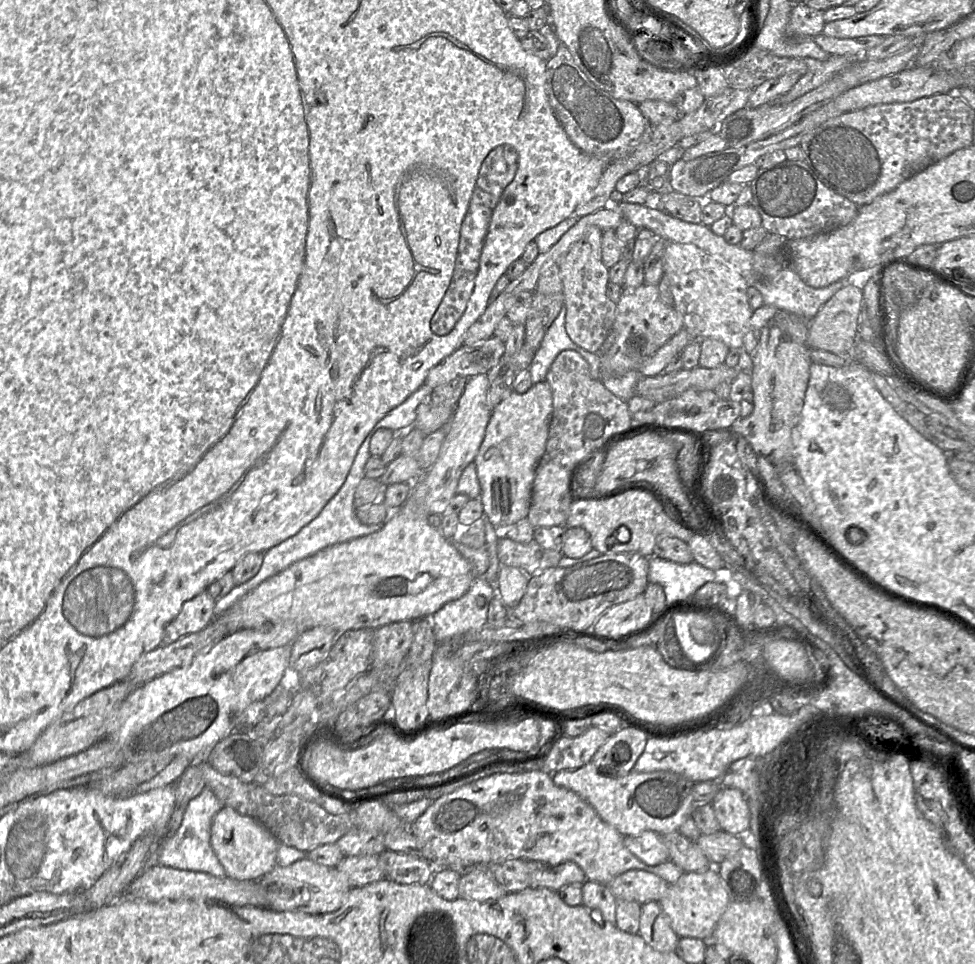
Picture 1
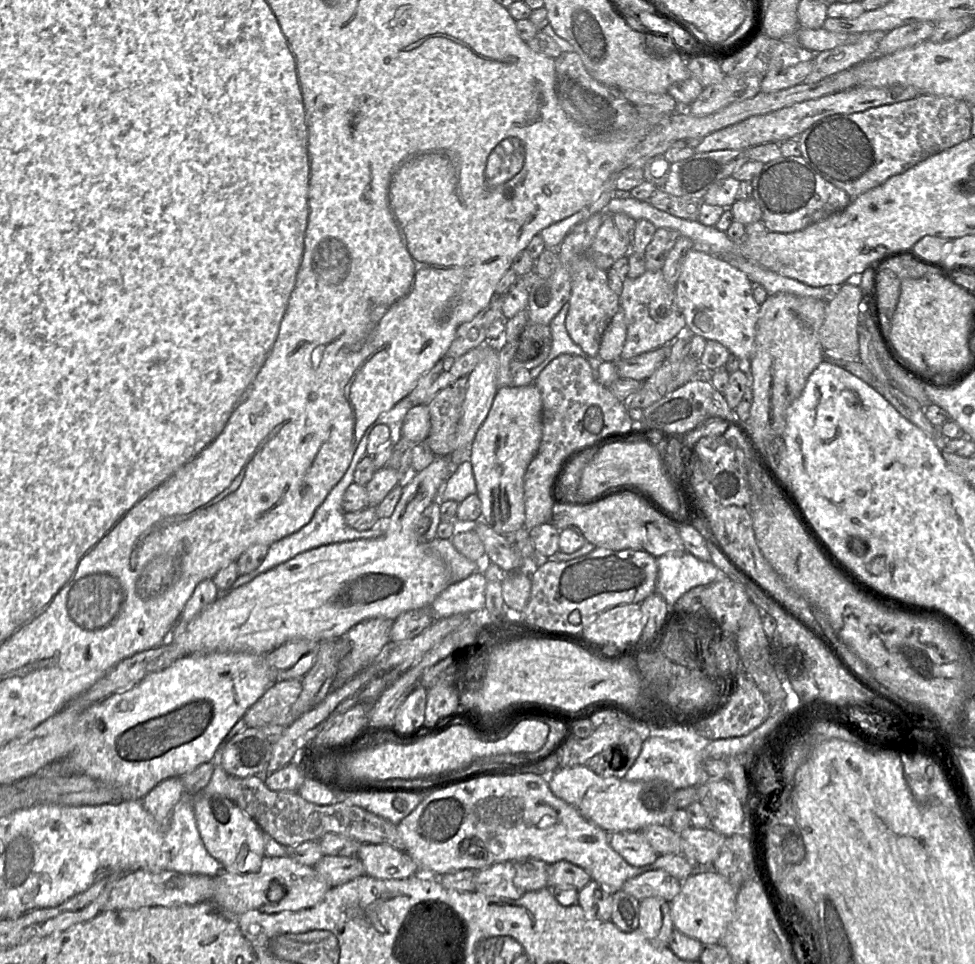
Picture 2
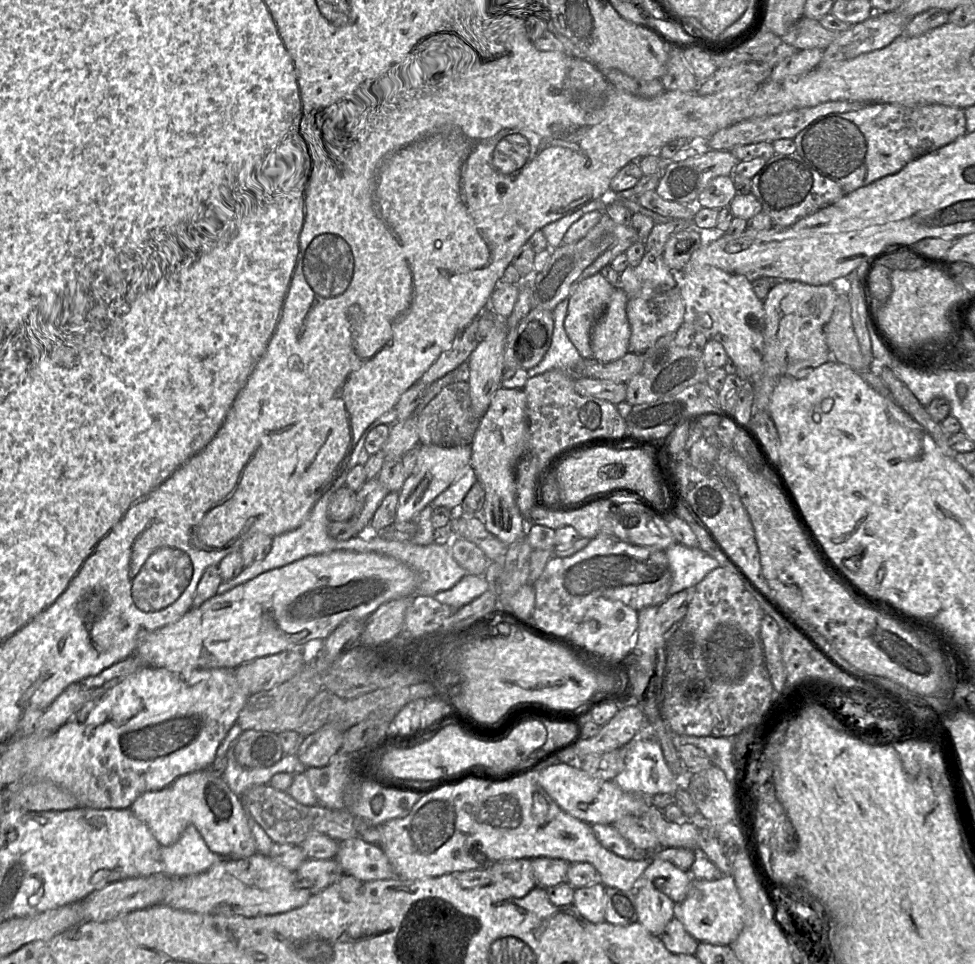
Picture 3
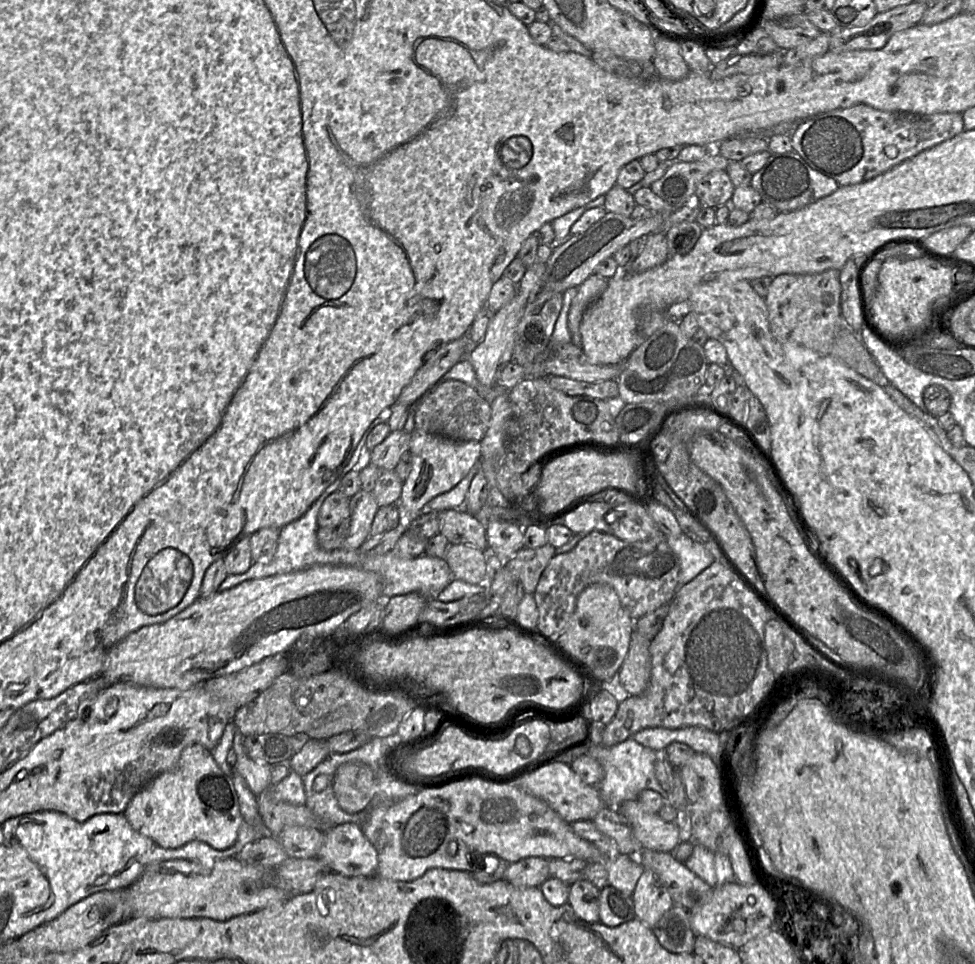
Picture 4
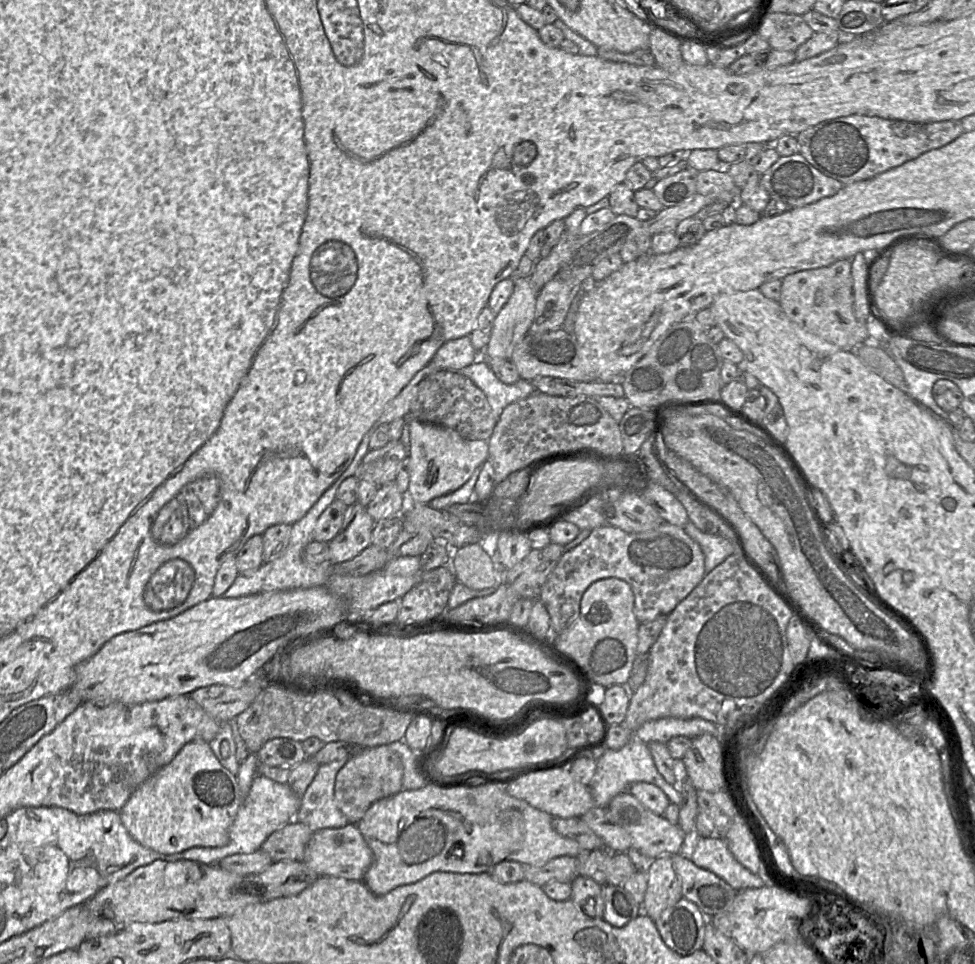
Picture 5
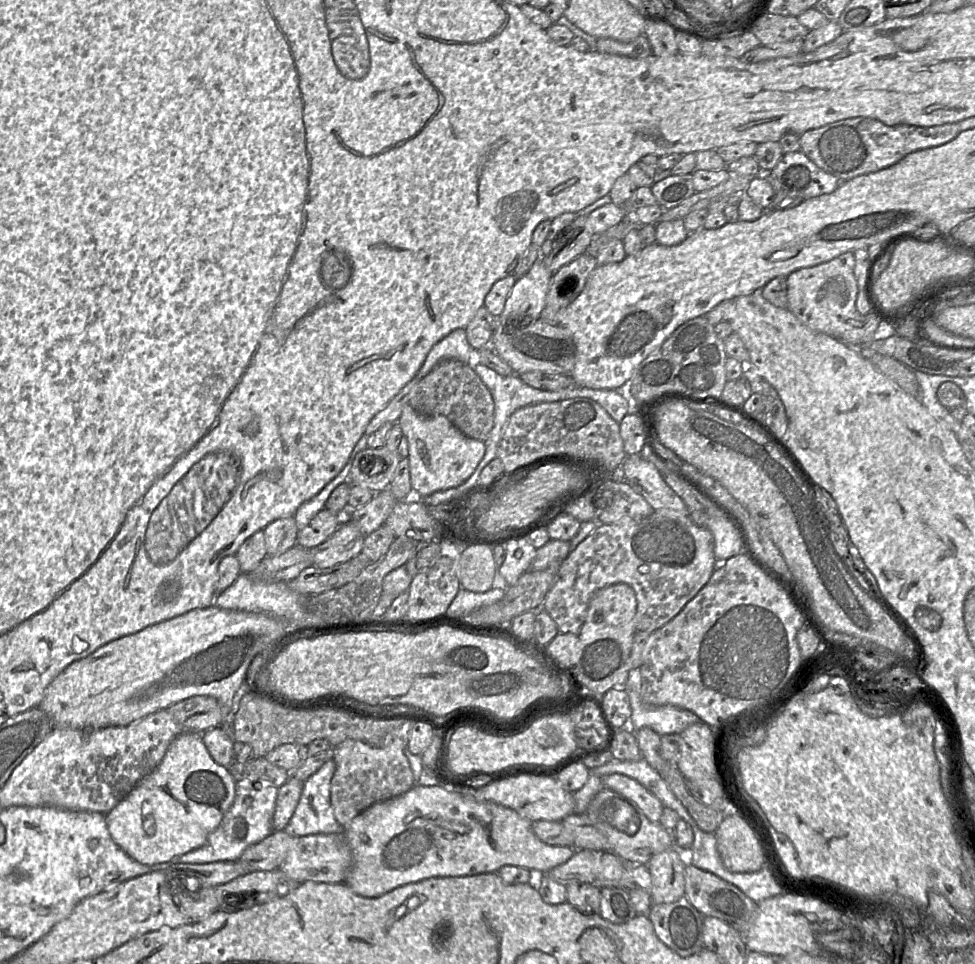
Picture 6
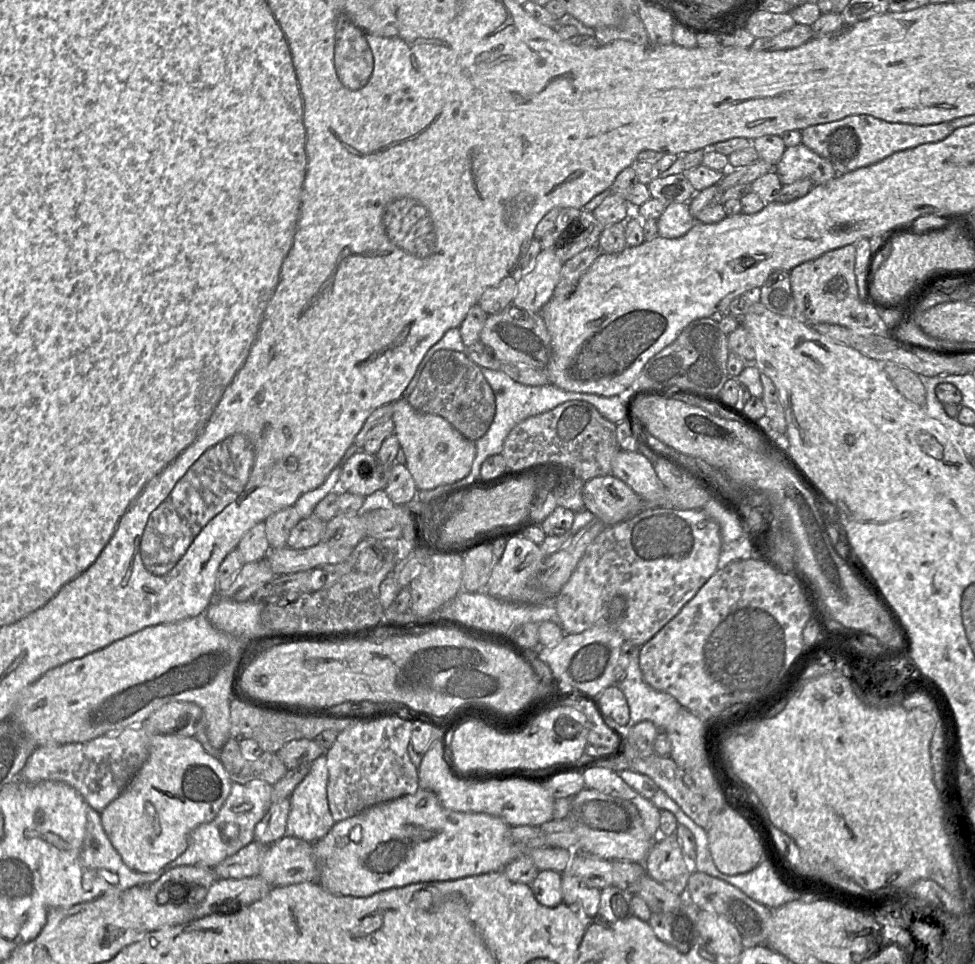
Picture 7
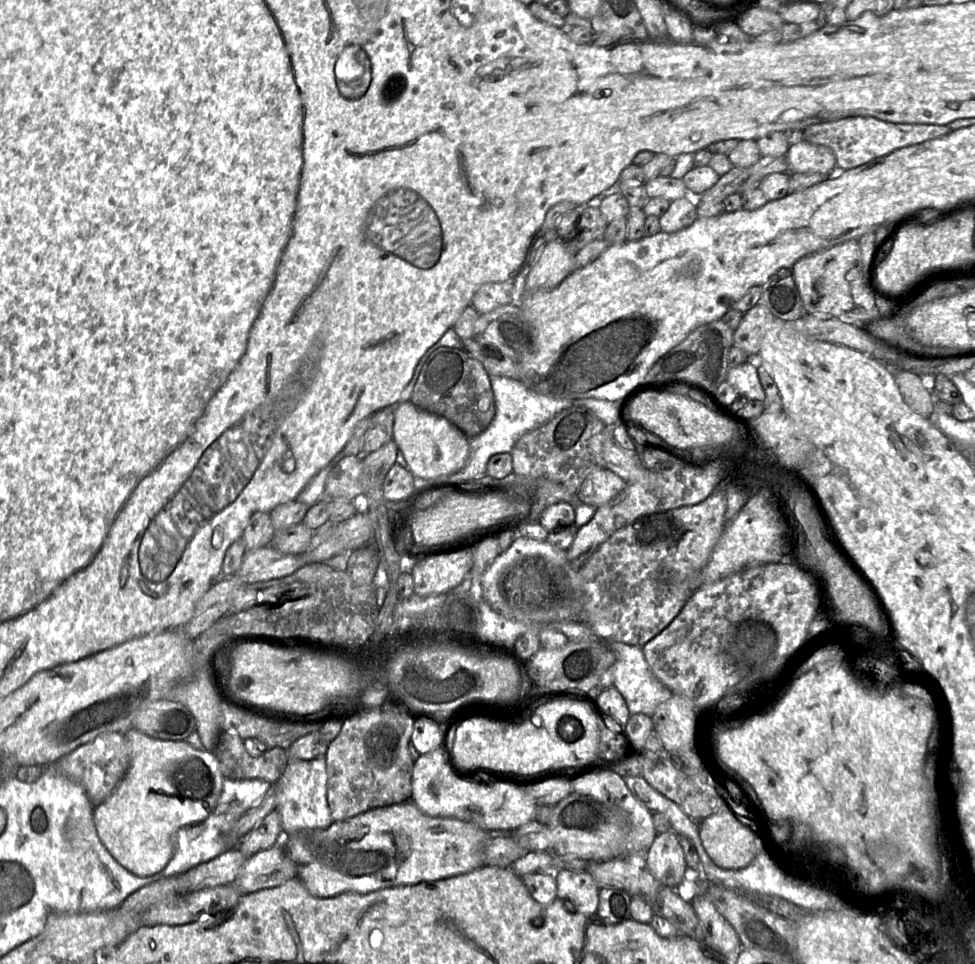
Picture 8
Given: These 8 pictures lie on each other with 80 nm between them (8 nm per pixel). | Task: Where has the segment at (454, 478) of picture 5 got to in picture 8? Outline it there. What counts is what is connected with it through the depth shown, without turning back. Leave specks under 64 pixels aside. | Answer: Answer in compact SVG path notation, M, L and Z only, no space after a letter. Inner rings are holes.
M410 401L394 406L392 439L403 453L408 470L414 477L431 479L453 474L465 466L469 457L469 438L462 431L446 418L423 411Z

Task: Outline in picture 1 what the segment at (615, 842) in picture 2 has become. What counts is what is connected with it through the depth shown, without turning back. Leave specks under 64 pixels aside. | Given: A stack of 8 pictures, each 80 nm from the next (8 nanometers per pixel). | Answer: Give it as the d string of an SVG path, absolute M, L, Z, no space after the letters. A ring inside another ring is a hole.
M652 831L624 836L624 845L633 855L649 866L670 860L669 851L663 839Z

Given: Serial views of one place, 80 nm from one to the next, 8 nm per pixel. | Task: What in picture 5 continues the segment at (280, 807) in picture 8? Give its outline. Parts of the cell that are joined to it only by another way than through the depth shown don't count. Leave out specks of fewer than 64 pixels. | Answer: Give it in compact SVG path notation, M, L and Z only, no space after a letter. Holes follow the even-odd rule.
M341 758L319 766L311 784L300 798L300 807L294 821L305 824L313 832L343 828L352 824L340 811L334 798L337 773L348 760Z

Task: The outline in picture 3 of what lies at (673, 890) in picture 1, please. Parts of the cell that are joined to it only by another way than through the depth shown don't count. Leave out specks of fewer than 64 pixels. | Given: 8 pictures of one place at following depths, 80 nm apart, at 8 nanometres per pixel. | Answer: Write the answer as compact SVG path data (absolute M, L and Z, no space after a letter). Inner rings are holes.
M722 875L715 880L693 878L686 898L676 905L675 917L698 942L732 944L744 927L744 907L732 876Z

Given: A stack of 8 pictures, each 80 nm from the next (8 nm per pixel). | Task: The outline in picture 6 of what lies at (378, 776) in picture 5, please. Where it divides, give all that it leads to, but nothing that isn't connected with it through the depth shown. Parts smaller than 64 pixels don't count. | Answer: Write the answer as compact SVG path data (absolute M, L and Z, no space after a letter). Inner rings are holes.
M404 721L399 728L385 735L381 742L371 744L359 739L347 739L333 747L332 760L336 769L331 780L330 801L341 826L373 804L404 794L415 786L415 778L405 755L411 728L412 723Z

